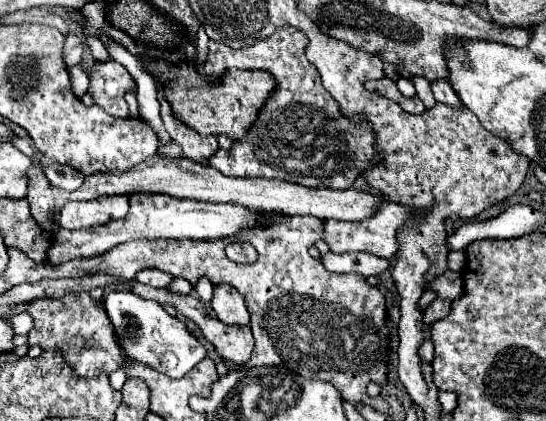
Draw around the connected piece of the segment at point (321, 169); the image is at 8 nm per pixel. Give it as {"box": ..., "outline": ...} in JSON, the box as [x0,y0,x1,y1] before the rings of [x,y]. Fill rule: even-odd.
{"box":[206,28,376,188],"outline":[[[282,28],[274,32],[270,38],[256,42],[254,46],[248,48],[228,48],[226,44],[220,42],[210,42],[208,50],[208,60],[206,60],[206,70],[208,74],[220,76],[226,70],[232,68],[242,68],[242,70],[268,70],[274,74],[278,80],[278,92],[270,96],[266,106],[260,110],[260,116],[254,122],[254,128],[246,136],[244,142],[238,142],[232,146],[232,152],[218,150],[218,154],[210,160],[210,166],[228,172],[234,176],[268,176],[273,178],[280,176],[283,180],[290,182],[302,182],[300,176],[306,176],[306,186],[314,188],[350,188],[366,168],[370,168],[376,162],[376,150],[374,150],[374,136],[370,134],[368,128],[356,128],[348,118],[342,118],[338,110],[338,102],[332,100],[332,96],[324,90],[322,80],[314,64],[310,64],[304,56],[304,46],[306,46],[306,36],[294,28]]]}

